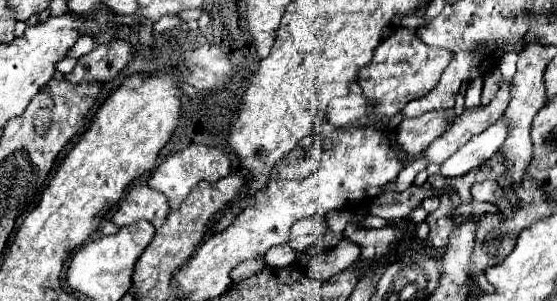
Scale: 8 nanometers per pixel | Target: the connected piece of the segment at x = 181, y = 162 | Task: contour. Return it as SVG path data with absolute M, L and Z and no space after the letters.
M189 145L183 151L167 157L151 175L149 185L155 191L161 191L169 199L171 211L173 211L187 199L187 195L193 191L193 187L199 181L219 181L229 173L231 173L231 159L225 151L217 147L207 147L207 145Z

